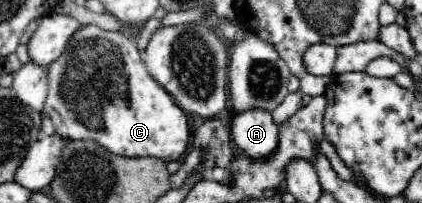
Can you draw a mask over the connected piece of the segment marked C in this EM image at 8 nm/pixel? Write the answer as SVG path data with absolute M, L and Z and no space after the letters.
M82 25L64 53L46 68L49 93L43 110L63 138L94 141L101 150L116 155L157 157L167 164L182 161L192 147L184 110L148 75L136 43L122 32Z

